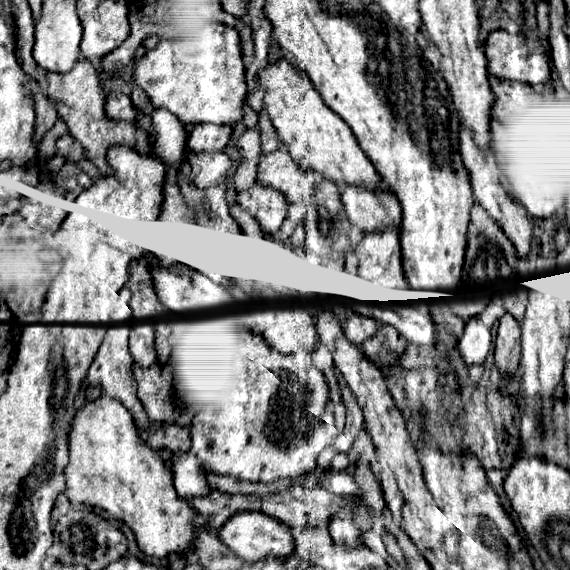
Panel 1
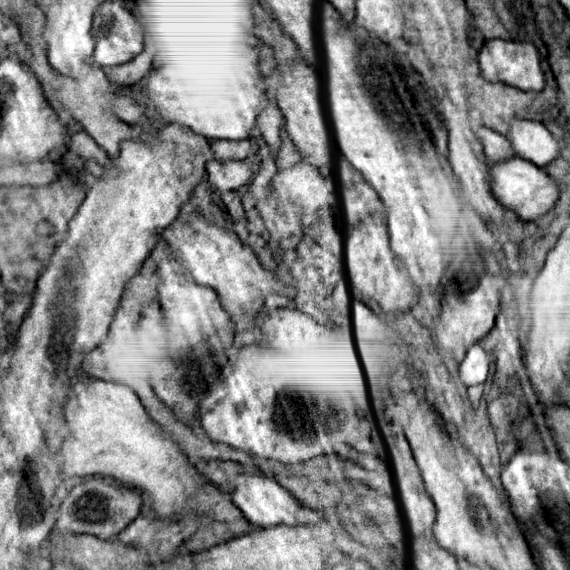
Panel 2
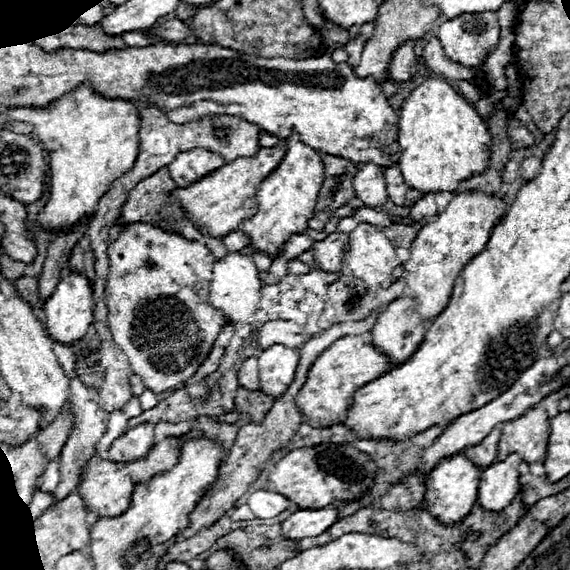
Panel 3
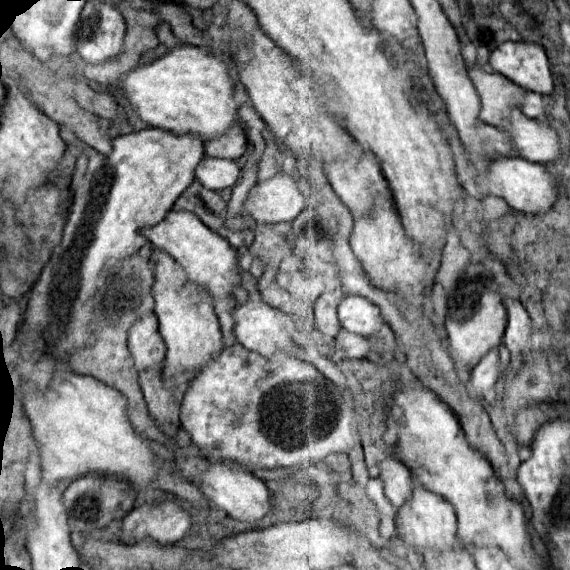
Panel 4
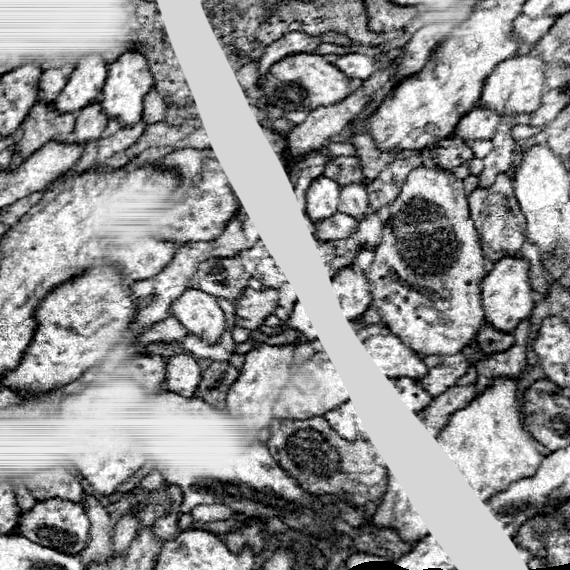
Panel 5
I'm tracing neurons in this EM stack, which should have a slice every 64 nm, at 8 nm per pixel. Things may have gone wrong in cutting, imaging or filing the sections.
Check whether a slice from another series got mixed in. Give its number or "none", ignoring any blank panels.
none

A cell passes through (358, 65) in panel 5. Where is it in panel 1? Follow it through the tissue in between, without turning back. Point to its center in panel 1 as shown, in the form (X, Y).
(474, 347)

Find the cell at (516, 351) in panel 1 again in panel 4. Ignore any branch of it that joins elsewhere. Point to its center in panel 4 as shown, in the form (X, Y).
(518, 321)

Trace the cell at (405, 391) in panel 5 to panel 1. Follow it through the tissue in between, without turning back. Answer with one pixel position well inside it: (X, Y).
(142, 338)

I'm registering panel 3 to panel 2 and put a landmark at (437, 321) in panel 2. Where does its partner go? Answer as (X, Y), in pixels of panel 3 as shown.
(300, 453)

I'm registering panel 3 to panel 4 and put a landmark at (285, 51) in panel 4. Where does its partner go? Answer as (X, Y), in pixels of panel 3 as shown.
(509, 216)

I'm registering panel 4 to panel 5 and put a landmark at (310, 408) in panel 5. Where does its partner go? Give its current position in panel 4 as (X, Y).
(163, 298)

